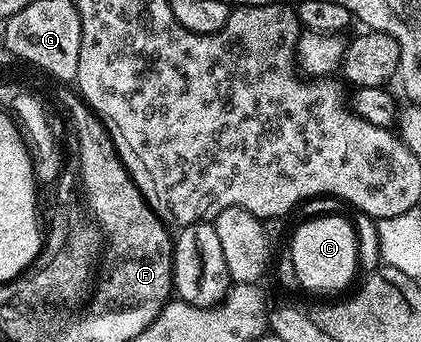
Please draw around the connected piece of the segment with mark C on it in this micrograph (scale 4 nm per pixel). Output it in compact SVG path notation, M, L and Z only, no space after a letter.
M313 217L305 221L288 238L289 255L287 261L295 265L295 274L302 290L310 289L313 293L333 293L336 289L345 289L359 273L357 263L357 232L353 229L352 220L345 217Z

